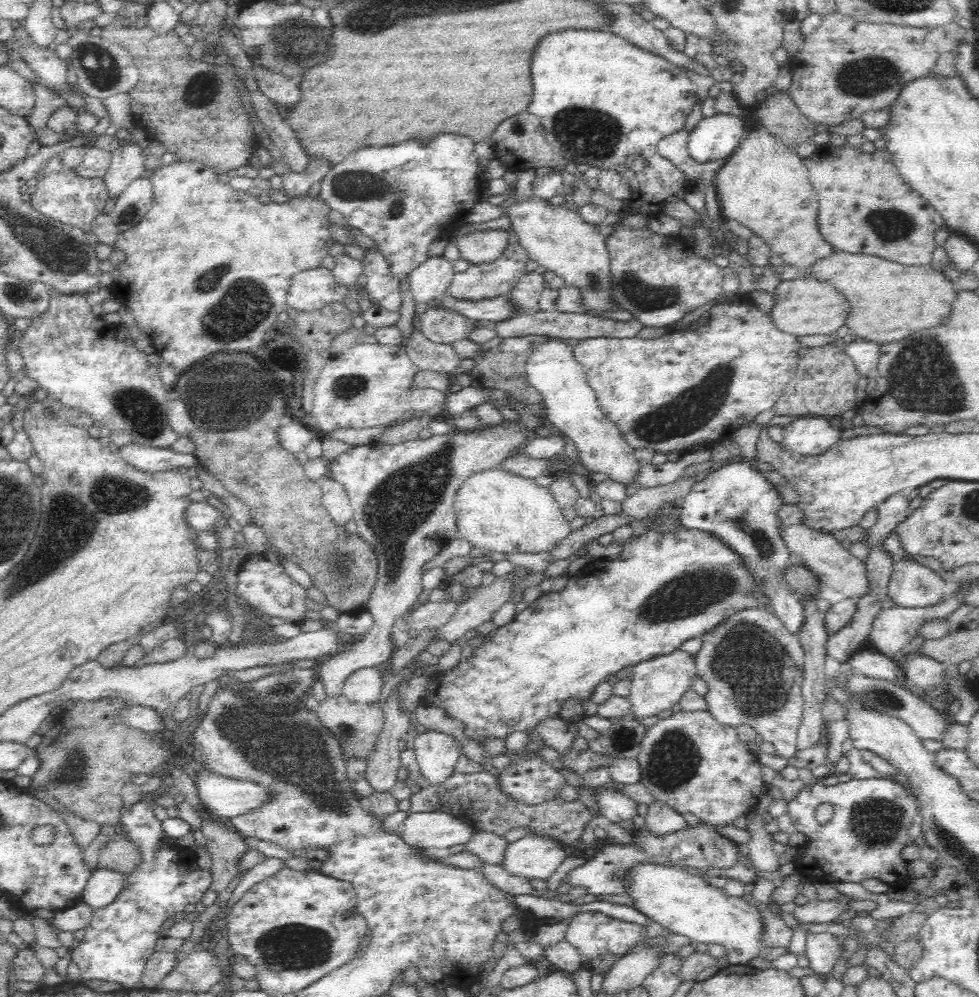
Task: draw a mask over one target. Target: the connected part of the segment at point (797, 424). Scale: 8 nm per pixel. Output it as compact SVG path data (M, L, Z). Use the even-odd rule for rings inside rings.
M798 417L783 426L782 446L804 457L822 456L841 439L841 431L825 417Z

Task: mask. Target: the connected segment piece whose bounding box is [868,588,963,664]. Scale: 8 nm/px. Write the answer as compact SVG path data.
M956 588L952 593L943 595L937 604L931 606L923 608L894 607L880 610L880 613L872 620L868 639L876 646L877 652L882 653L884 656L891 658L899 664L903 656L902 648L904 648L912 638L918 636L918 631L916 630L918 630L924 622L934 619L946 619L962 604L963 594L960 593L960 589Z

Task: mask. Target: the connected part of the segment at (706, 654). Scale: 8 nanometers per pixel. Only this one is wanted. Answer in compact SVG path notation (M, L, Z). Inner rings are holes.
M765 609L762 610L742 610L734 614L732 618L726 619L715 629L709 630L703 637L701 649L695 654L697 674L708 686L708 693L705 696L707 710L720 724L728 726L740 726L740 724L749 724L753 729L762 736L763 740L772 743L774 746L774 755L780 757L780 760L790 759L797 756L797 728L799 727L803 712L803 668L804 668L804 651L798 639L792 633L786 630L782 621L775 615L769 614Z

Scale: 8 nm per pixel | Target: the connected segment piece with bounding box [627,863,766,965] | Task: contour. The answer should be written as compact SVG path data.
M638 865L629 872L628 896L635 900L635 908L645 914L653 922L657 922L670 933L685 936L696 944L712 946L718 944L724 947L726 957L731 965L747 965L749 960L760 956L760 952L766 948L764 945L765 922L756 906L750 905L742 897L726 895L724 888L714 887L708 880L702 879L687 870L676 867L656 865Z

